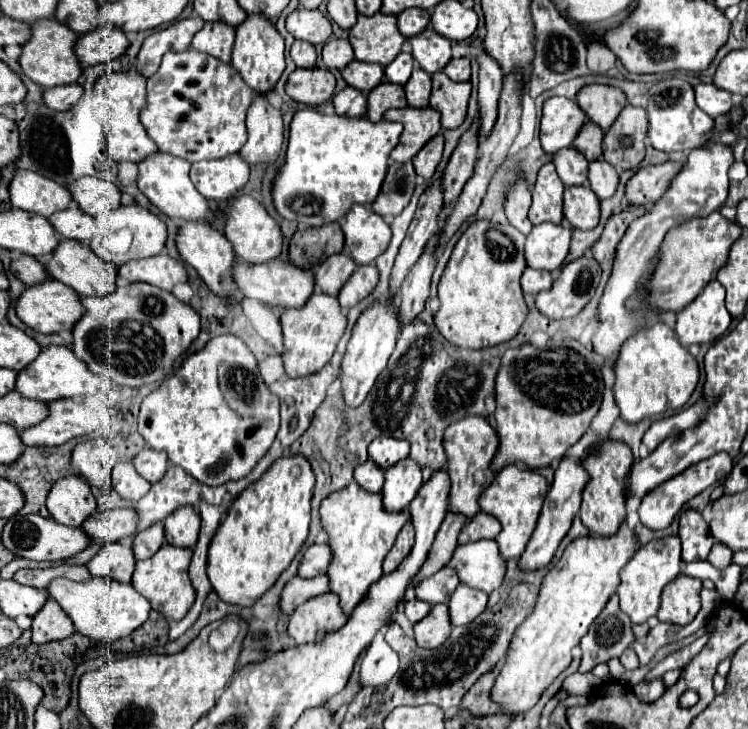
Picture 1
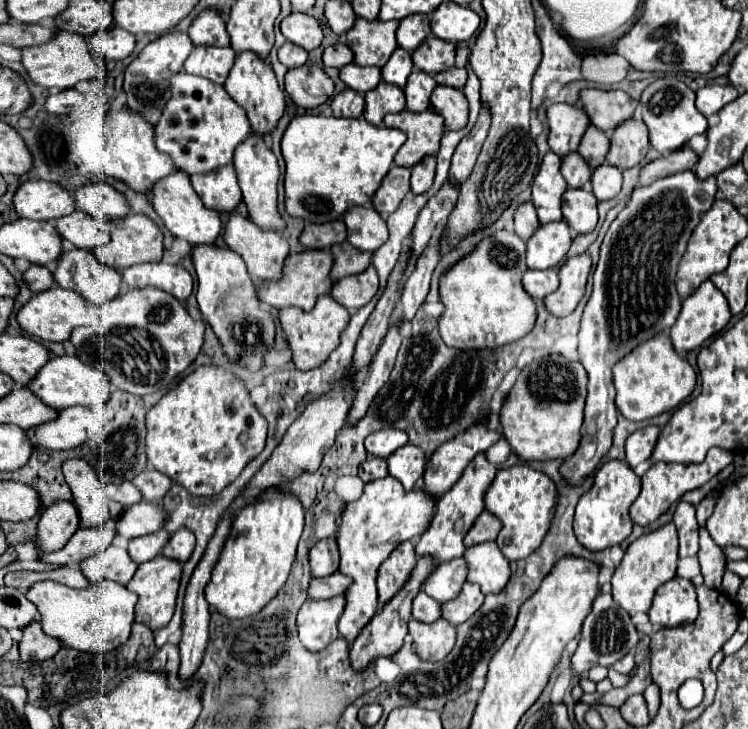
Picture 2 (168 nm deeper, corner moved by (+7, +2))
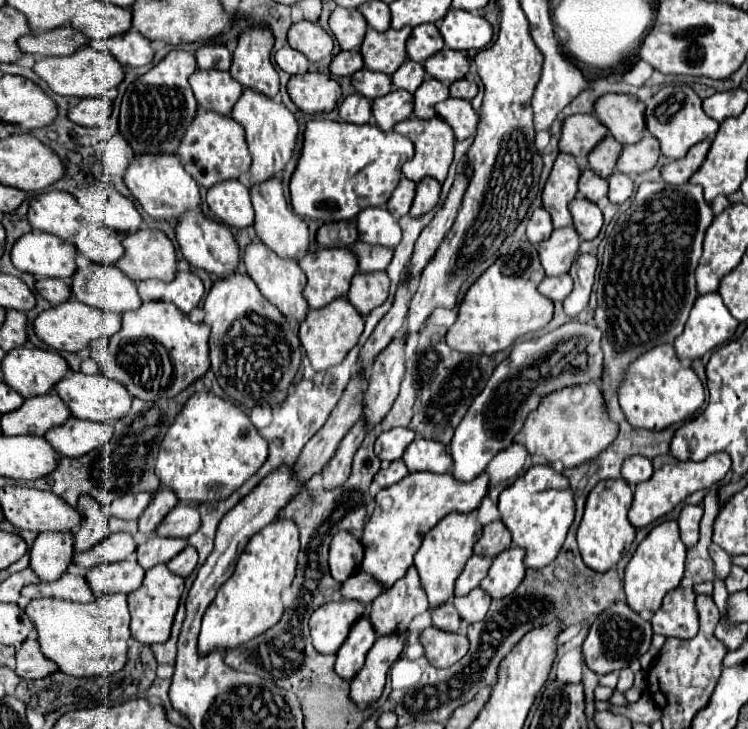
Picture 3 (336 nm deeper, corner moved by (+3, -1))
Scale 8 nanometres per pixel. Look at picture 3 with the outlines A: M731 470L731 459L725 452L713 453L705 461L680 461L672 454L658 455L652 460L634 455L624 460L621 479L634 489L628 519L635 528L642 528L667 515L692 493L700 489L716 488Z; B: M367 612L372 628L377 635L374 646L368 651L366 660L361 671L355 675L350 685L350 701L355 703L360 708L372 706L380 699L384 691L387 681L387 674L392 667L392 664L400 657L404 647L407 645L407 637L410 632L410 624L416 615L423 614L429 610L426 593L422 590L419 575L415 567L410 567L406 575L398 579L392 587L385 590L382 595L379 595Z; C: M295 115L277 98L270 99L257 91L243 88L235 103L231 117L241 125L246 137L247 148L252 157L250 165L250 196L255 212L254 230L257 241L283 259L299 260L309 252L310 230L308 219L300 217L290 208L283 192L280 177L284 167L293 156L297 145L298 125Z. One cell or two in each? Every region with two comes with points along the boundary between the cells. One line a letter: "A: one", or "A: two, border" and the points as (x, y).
A: two, border (651, 460), (652, 473), (634, 489)
B: two, border (407, 636), (390, 633), (377, 637)
C: two, border (279, 178), (267, 178), (251, 186)

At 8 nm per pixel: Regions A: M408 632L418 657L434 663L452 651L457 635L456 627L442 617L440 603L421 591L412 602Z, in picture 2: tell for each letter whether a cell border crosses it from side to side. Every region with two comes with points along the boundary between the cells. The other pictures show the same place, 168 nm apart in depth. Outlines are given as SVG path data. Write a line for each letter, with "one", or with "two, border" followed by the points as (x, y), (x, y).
A: two, border (441, 617), (432, 622), (421, 621), (414, 617), (411, 618)

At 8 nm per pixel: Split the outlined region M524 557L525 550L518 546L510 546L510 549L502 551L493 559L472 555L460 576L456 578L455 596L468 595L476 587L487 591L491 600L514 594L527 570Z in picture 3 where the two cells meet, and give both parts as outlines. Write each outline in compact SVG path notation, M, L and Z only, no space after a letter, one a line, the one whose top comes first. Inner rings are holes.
M510 546L510 549L502 551L493 558L488 575L482 579L479 586L487 591L491 600L514 594L527 570L524 557L525 550L518 546Z
M472 555L466 566L463 568L460 576L456 578L454 594L457 597L468 595L468 592L480 586L482 579L488 575L492 560L490 557L483 557L483 555Z

